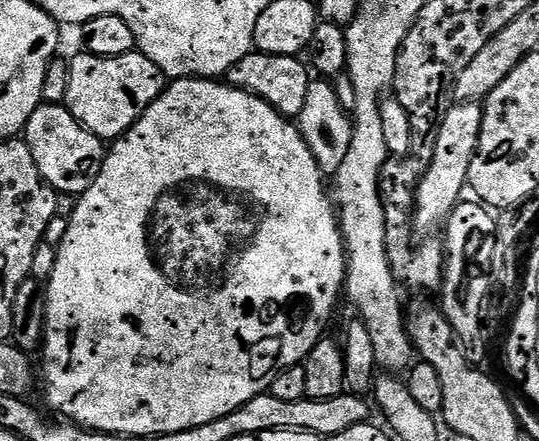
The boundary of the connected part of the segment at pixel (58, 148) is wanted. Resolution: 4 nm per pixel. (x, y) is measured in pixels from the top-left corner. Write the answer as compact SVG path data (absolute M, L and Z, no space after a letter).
M42 103L26 123L23 140L45 182L61 195L85 193L95 183L105 162L106 142L84 129L61 103Z

